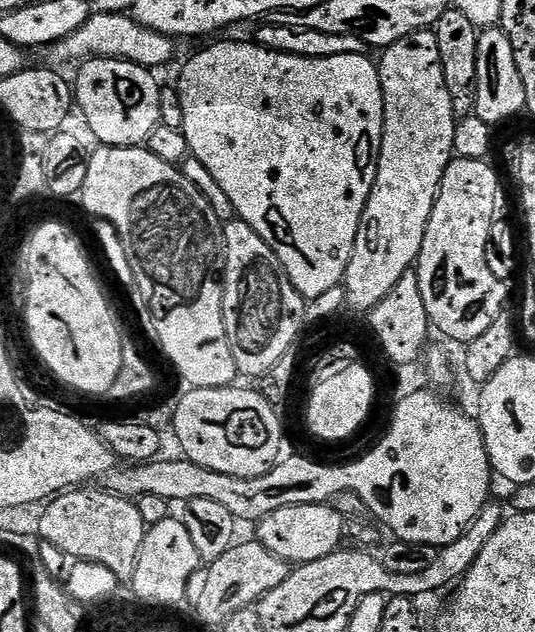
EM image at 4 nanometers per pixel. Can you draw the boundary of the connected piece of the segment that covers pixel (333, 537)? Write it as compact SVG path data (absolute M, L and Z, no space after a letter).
M301 504L293 508L277 508L257 523L257 541L269 552L292 564L321 560L340 549L345 538L345 519L329 504Z

